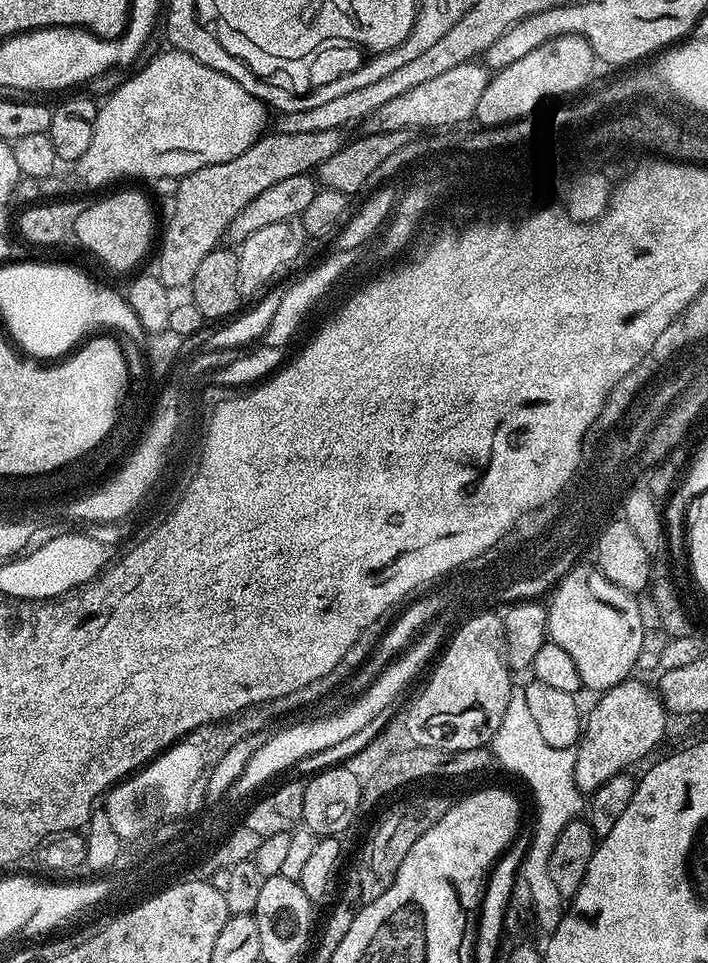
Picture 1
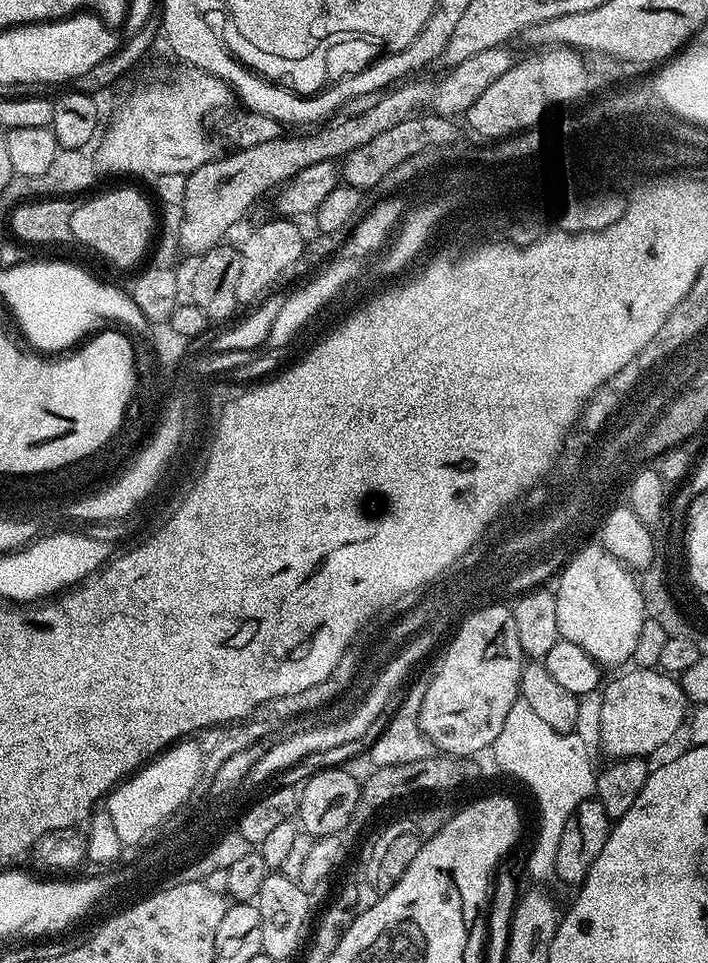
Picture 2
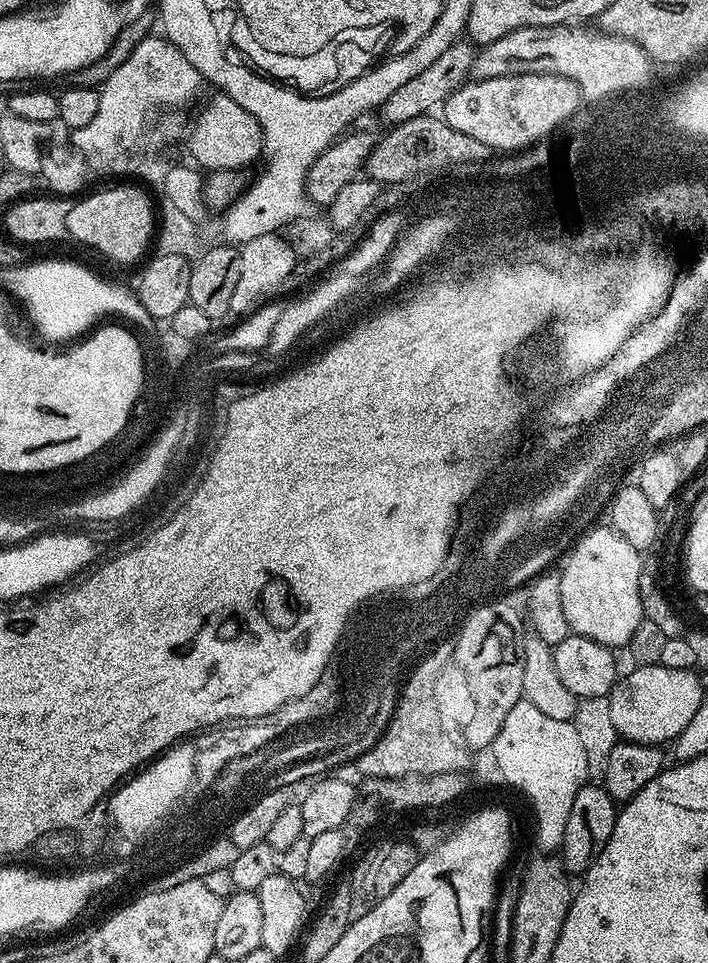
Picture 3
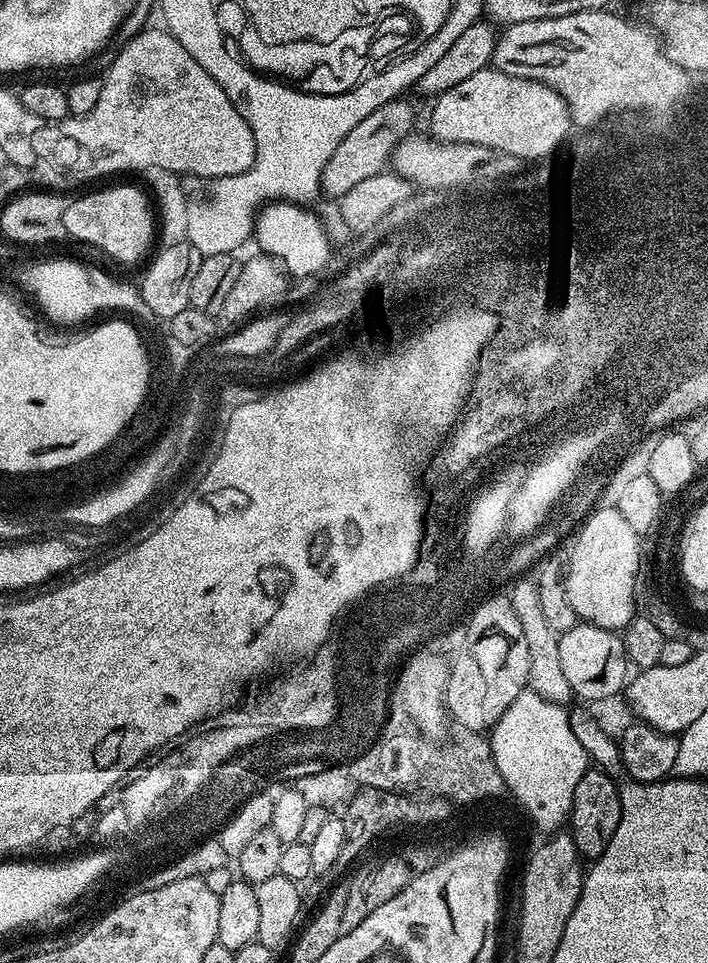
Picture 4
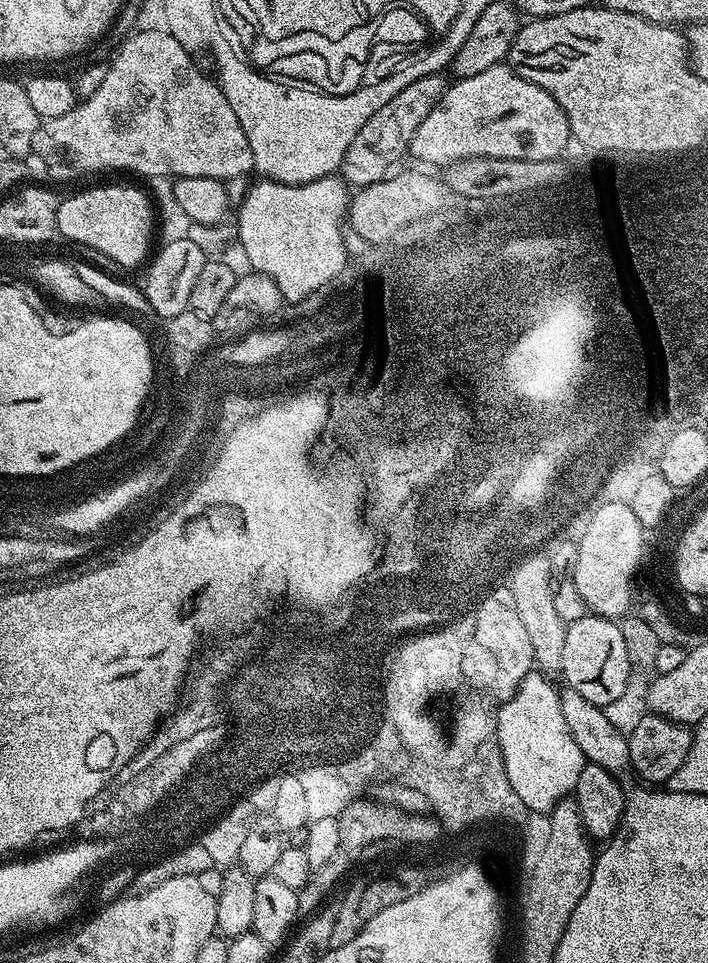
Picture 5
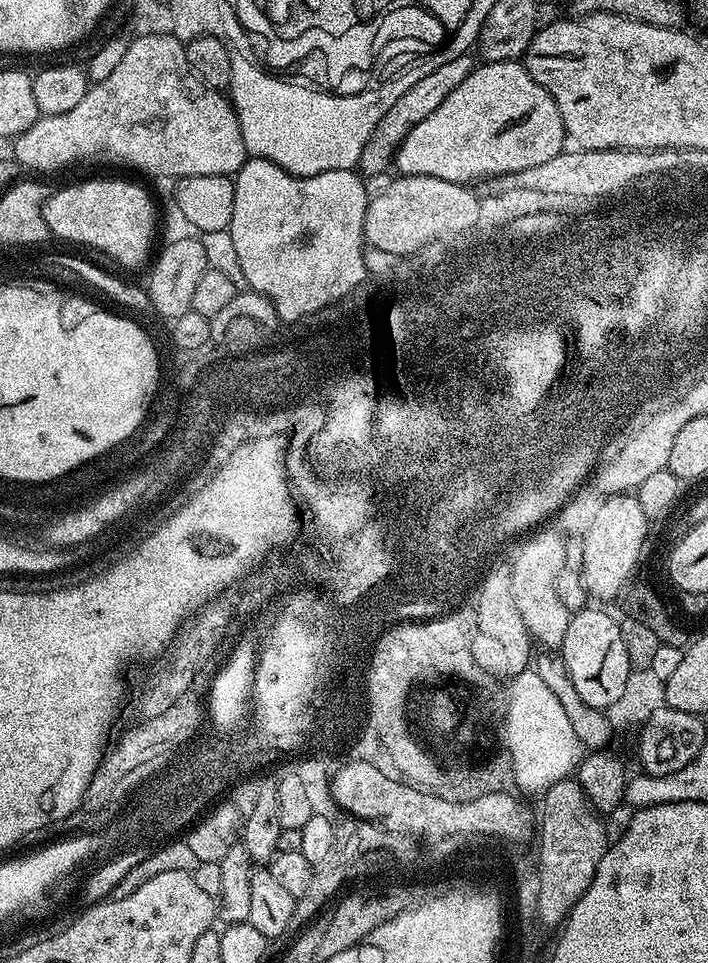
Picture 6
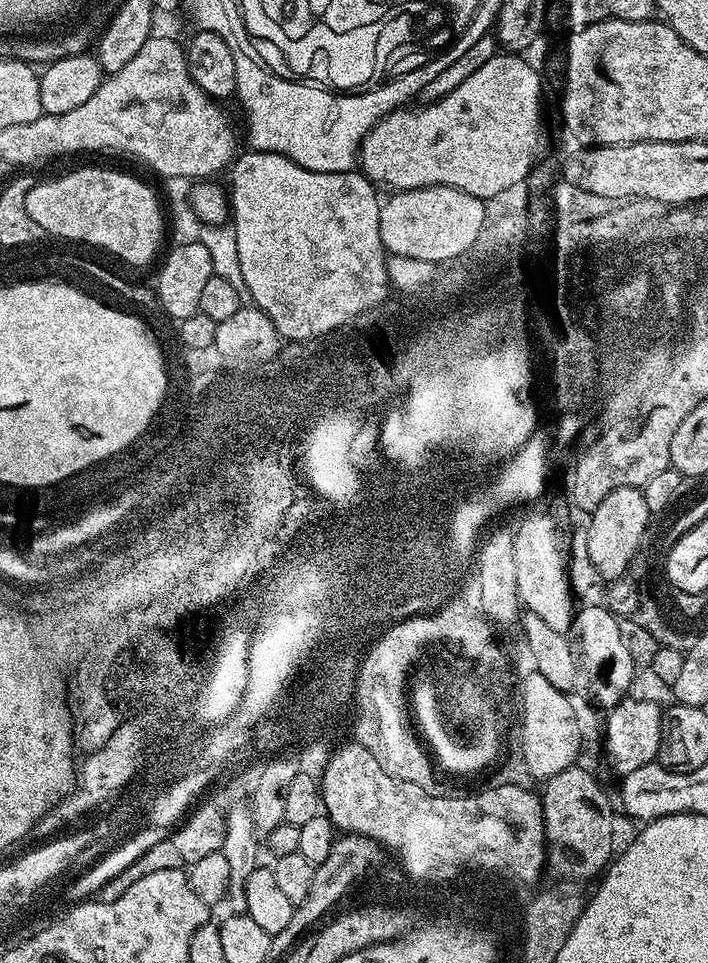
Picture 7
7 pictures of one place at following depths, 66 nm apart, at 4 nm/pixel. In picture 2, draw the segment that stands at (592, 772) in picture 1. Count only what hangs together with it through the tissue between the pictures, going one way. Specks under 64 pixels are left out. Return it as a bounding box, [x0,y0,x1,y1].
[599,667,690,758]

